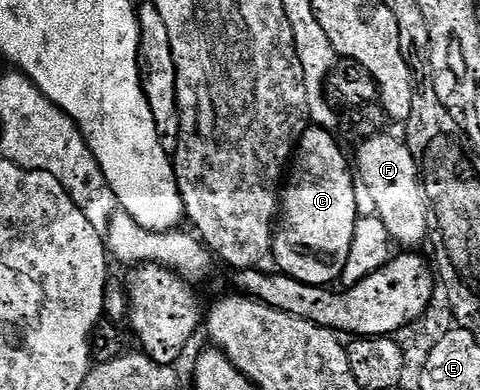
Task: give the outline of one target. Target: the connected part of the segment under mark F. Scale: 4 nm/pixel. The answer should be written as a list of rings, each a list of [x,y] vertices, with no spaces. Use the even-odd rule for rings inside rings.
[[[386,135],[368,136],[357,145],[356,176],[364,192],[366,187],[374,203],[373,211],[384,222],[391,241],[395,245],[403,244],[403,249],[410,250],[425,238],[430,224],[432,228],[432,209],[422,186],[420,165],[410,153],[410,147],[399,137],[397,140]]]

